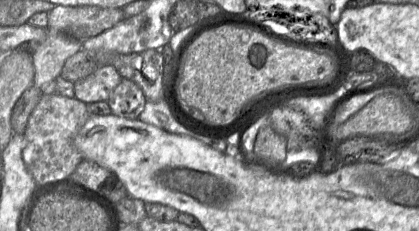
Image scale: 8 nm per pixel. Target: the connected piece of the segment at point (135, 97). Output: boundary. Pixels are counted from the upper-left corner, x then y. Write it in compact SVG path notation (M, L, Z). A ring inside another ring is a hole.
M123 78L107 102L112 114L127 119L138 119L145 108L147 98L136 83Z

